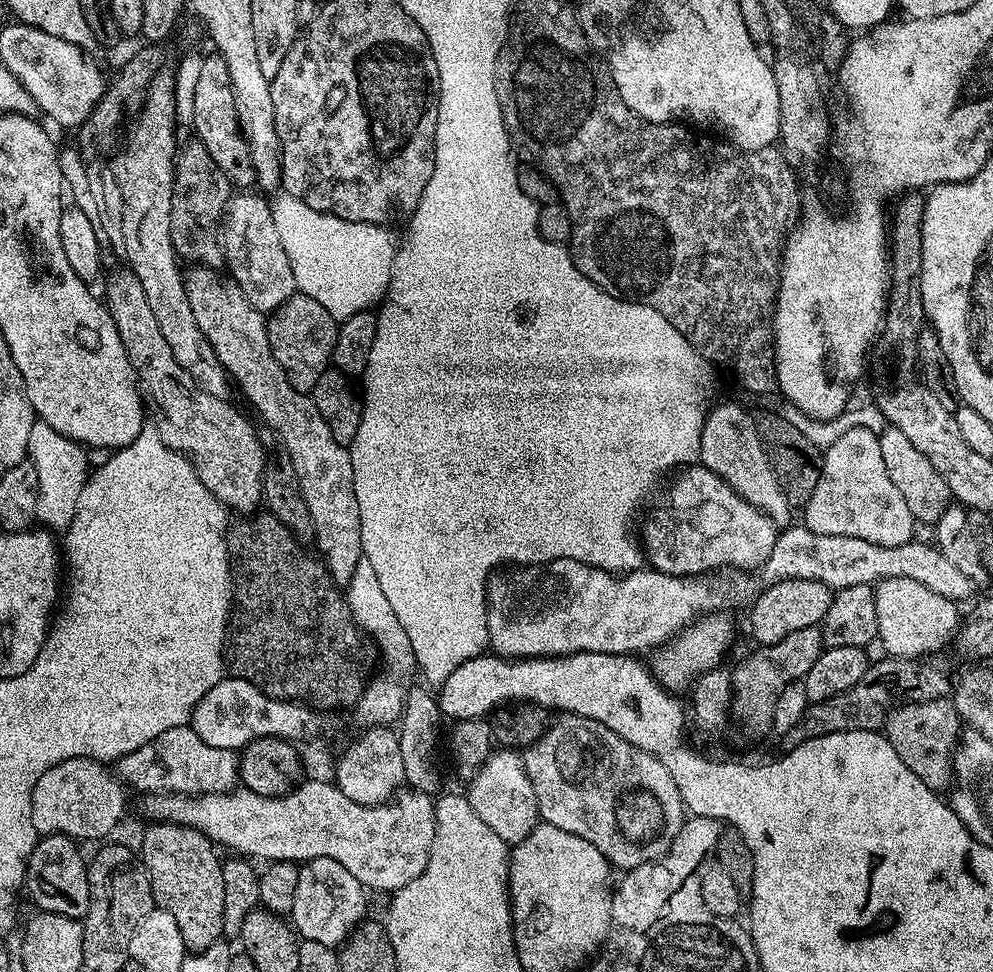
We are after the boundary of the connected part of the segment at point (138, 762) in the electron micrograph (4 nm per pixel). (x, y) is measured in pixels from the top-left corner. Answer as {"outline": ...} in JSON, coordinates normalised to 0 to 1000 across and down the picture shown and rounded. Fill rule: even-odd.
{"outline":[[[186,747],[175,751],[166,751],[147,767],[139,767],[139,772],[135,772],[124,778],[122,782],[116,783],[115,794],[130,812],[132,812],[131,810],[138,811],[141,817],[178,815],[184,819],[206,819],[212,815],[235,814],[240,807],[242,783],[235,771],[207,767],[207,763],[203,763],[203,759],[199,759],[199,755],[192,747]]]}

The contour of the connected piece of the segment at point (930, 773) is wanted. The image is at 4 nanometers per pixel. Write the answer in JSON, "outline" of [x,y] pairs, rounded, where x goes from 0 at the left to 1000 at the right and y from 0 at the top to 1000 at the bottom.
{"outline":[[[958,719],[907,723],[895,731],[888,753],[893,757],[896,767],[900,767],[904,780],[908,780],[908,784],[912,784],[912,788],[916,788],[916,792],[920,792],[920,796],[924,796],[924,800],[928,800],[935,811],[954,812],[960,806],[960,774],[969,753],[969,742]]]}

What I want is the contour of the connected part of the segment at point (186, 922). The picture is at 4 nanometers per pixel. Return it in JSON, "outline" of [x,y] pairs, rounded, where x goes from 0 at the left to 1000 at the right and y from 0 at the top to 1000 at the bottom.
{"outline":[[[153,846],[141,864],[143,882],[151,903],[151,919],[156,933],[175,940],[175,949],[183,961],[183,969],[190,980],[202,979],[223,970],[225,957],[225,893],[218,882],[219,869],[213,863],[191,850]]]}

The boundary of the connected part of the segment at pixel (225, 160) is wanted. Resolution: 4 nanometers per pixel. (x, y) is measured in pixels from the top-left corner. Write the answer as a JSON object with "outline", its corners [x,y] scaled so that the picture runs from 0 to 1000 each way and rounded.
{"outline":[[[221,56],[205,58],[203,73],[199,76],[199,84],[195,84],[195,101],[191,127],[197,131],[196,143],[211,154],[211,163],[220,170],[220,175],[228,179],[235,194],[250,195],[258,189],[256,163],[252,163],[252,150],[243,133],[242,122],[238,120],[236,93],[232,88],[232,75],[227,62]]]}

